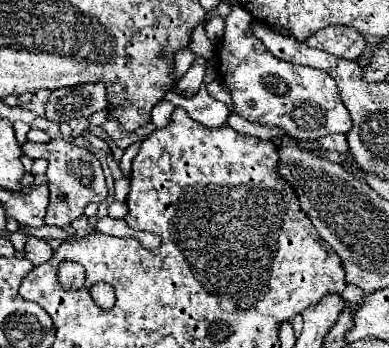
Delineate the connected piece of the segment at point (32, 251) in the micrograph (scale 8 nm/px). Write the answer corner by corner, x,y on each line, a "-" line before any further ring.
28,238
24,250
26,250
26,258
28,258
34,266
50,260
50,256
54,254
54,250
52,250
52,248
48,246
48,242
42,240
42,238

